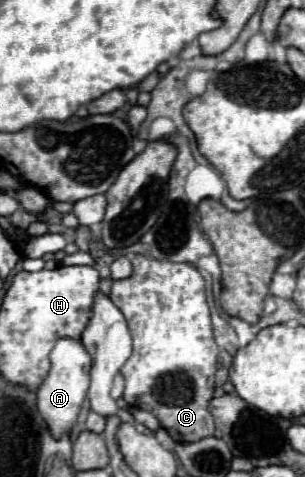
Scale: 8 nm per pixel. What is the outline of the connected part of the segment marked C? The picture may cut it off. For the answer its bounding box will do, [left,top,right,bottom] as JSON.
[111,255,219,443]

